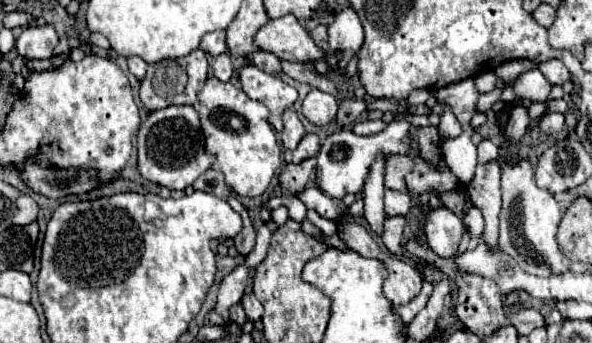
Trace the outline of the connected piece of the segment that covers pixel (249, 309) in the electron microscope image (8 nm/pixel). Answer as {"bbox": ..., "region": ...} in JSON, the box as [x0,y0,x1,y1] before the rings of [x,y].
{"bbox":[242,290,264,322],"region":[[[248,290],[248,292],[244,294],[244,298],[242,298],[242,306],[244,306],[244,312],[246,312],[248,320],[252,320],[252,322],[260,320],[262,314],[264,314],[262,304],[260,304],[260,300],[254,296],[252,290]]]}

